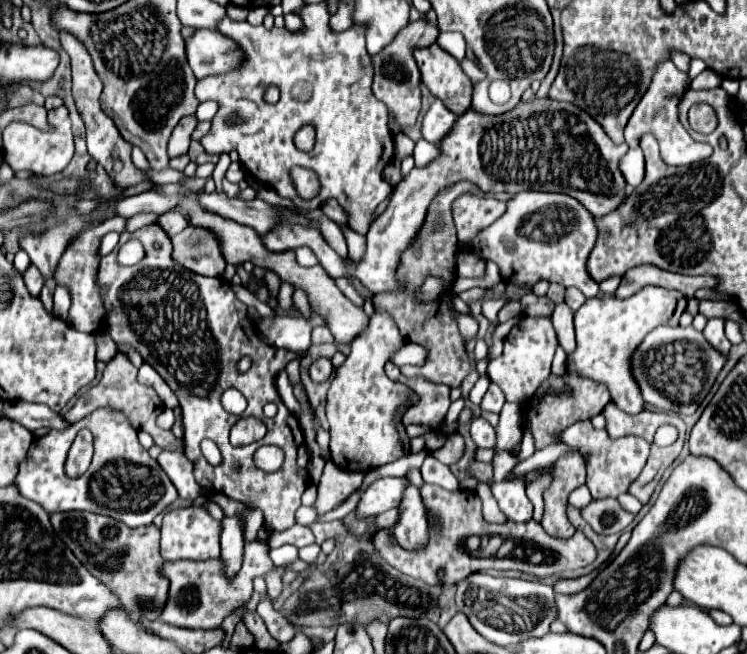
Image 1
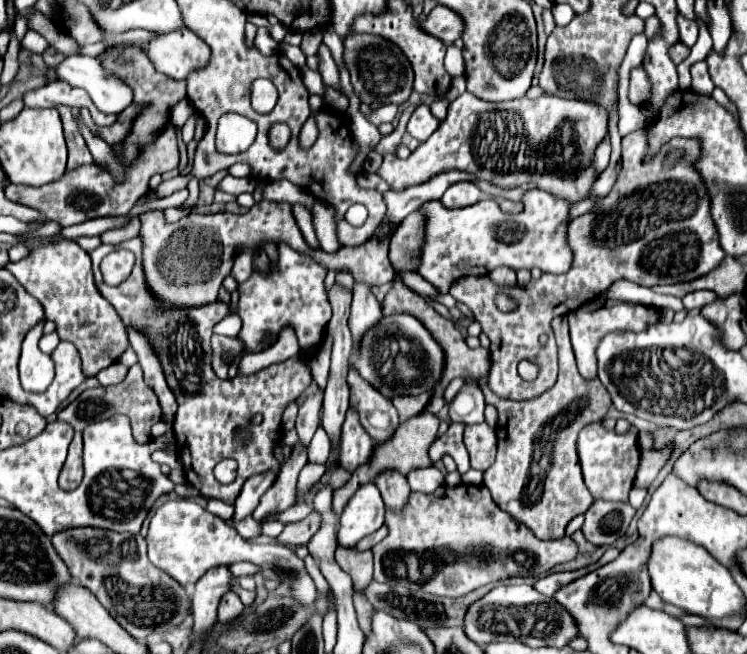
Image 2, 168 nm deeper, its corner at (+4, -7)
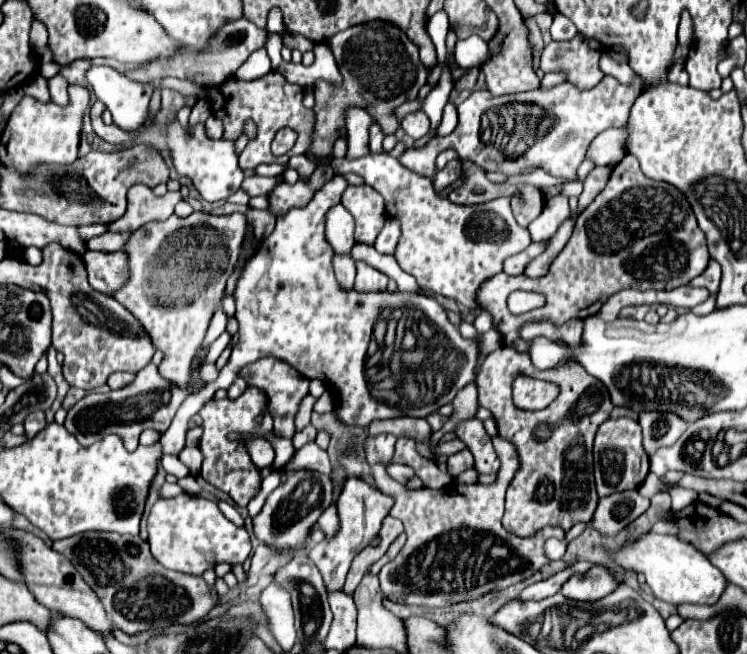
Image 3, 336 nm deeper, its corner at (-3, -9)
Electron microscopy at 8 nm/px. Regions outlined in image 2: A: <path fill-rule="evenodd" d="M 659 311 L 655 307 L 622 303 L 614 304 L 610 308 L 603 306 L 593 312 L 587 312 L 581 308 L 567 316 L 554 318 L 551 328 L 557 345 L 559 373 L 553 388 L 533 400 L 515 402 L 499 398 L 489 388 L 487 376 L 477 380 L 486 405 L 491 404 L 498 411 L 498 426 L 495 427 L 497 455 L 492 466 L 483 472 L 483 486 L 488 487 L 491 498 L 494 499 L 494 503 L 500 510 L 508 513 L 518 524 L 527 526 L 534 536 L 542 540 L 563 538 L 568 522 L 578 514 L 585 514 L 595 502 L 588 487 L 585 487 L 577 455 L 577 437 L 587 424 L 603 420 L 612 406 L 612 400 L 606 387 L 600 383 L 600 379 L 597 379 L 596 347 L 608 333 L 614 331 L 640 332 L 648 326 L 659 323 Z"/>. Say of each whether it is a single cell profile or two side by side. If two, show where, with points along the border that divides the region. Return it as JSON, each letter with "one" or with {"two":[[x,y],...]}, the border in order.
{"A":{"two":[[567,316],[568,334],[578,372],[584,378],[596,379]]}}

